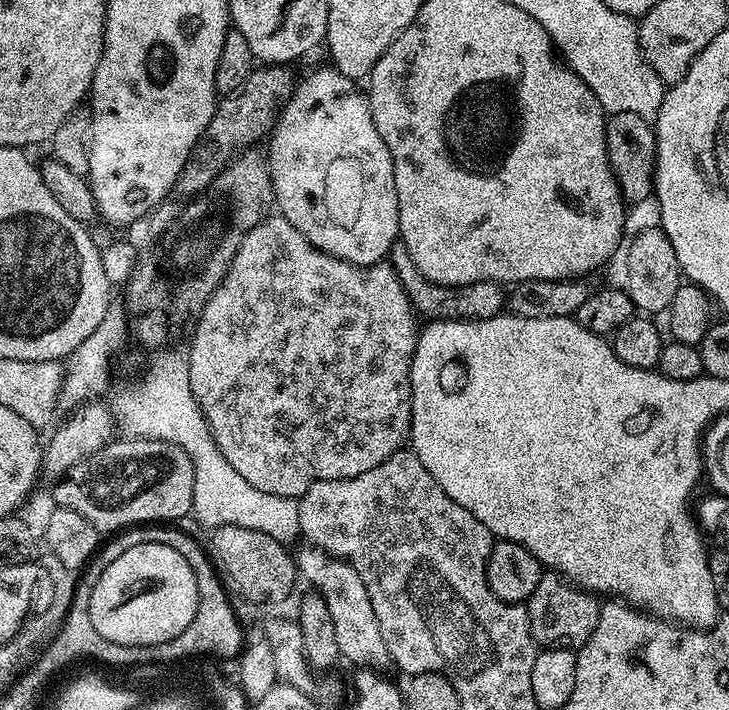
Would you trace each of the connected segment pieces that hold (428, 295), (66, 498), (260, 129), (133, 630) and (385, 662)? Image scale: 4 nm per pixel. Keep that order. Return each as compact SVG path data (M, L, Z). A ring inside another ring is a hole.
M396 243L390 253L390 263L396 277L402 282L404 293L412 303L413 309L421 317L434 320L485 320L501 315L506 308L506 292L495 280L483 280L466 286L437 286L420 273L418 266L410 258L406 246Z
M116 438L102 450L90 454L55 481L52 496L57 505L88 519L100 534L116 534L133 526L144 526L149 522L180 522L192 511L194 498L194 466L177 444L165 440L138 440Z
M286 64L253 67L244 85L219 101L214 118L210 118L210 126L206 126L202 138L192 147L190 158L176 179L177 193L181 192L184 198L195 198L207 192L215 185L217 174L226 165L232 163L241 152L251 149L255 140L263 141L271 133L280 119L280 111L296 91L298 76L292 70Z
M140 545L126 550L100 572L90 594L90 622L94 622L94 630L122 646L170 642L194 622L197 610L198 582L194 570L190 570L190 562L178 550L166 545Z
M303 546L304 548L295 549L294 559L296 561L296 570L301 577L304 576L313 584L315 591L324 599L326 606L330 609L330 619L334 622L334 630L336 631L336 637L338 638L338 650L340 651L341 657L346 661L349 660L352 664L360 664L356 666L363 666L368 670L384 670L389 667L390 661L388 659L388 651L386 650L386 642L382 642L382 630L378 626L378 622L374 618L374 606L370 606L370 594L366 594L366 582L362 582L362 578L358 578L358 570L354 570L354 566L350 566L344 560L339 560L337 556L332 556L329 552L322 551L321 548L314 548L311 546Z

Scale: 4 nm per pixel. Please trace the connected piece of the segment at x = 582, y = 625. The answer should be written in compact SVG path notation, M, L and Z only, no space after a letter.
M545 571L540 577L534 594L527 601L532 637L540 646L579 646L594 634L594 626L600 621L601 601L593 593L567 581L558 572Z

